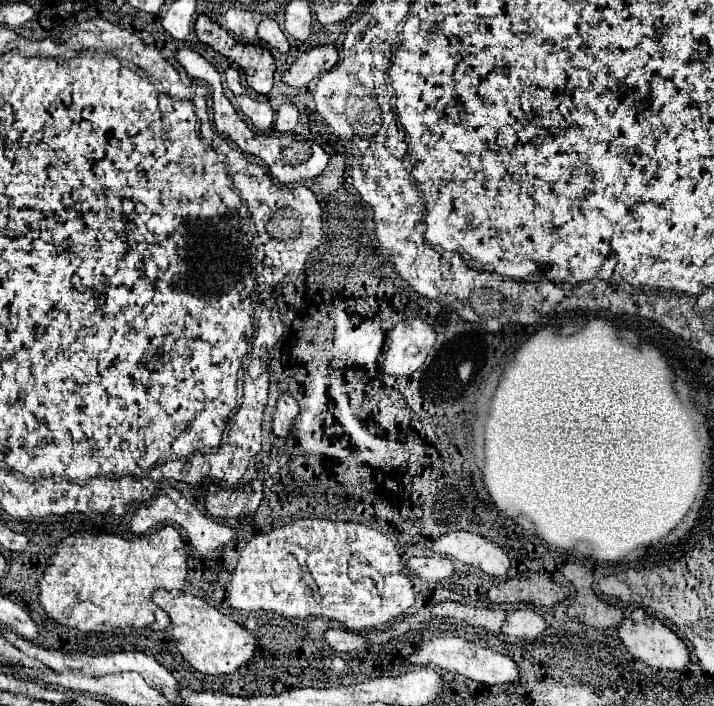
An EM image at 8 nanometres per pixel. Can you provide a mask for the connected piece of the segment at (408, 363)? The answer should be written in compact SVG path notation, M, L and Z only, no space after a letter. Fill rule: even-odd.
M405 319L391 331L391 345L385 355L383 371L407 377L417 371L435 345L435 331L423 319Z

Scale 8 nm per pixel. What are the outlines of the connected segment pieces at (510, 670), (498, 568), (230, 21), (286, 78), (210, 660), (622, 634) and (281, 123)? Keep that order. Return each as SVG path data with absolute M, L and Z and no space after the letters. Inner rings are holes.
M437 637L431 639L429 643L421 643L409 657L411 665L437 665L445 671L453 671L459 673L463 677L469 677L473 681L485 683L485 685L499 685L499 683L513 683L519 679L519 667L515 661L511 661L509 657L495 653L491 649L485 649L481 645L475 645L467 639L461 637Z
M467 531L447 533L439 539L439 545L435 539L435 543L433 543L435 553L437 553L437 547L445 557L457 559L461 563L469 563L493 577L505 575L511 565L509 557L499 547L489 543L481 535L467 533Z
M231 7L225 13L225 27L233 33L235 39L243 43L255 43L257 41L257 25L261 23L263 15L259 11L249 11L249 9L239 9Z
M323 45L301 53L293 65L283 71L283 83L291 87L305 87L309 85L319 73L329 71L338 62L338 52L332 45Z
M157 589L151 595L153 603L159 605L171 619L171 635L173 643L177 645L179 653L183 655L189 665L205 675L229 675L239 669L243 663L247 663L255 653L255 637L247 629L243 629L239 623L205 603L203 599L187 593L175 593Z
M635 609L627 619L623 619L623 623L619 625L619 631L617 631L619 639L623 639L627 651L647 663L649 667L655 667L655 669L669 669L669 671L683 671L689 663L689 653L687 653L687 647L685 643L677 637L677 633L673 633L669 627L665 627L661 621L657 619L651 619L643 609Z
M283 103L275 115L275 129L279 133L289 133L297 125L297 119L299 119L297 107L293 103Z

